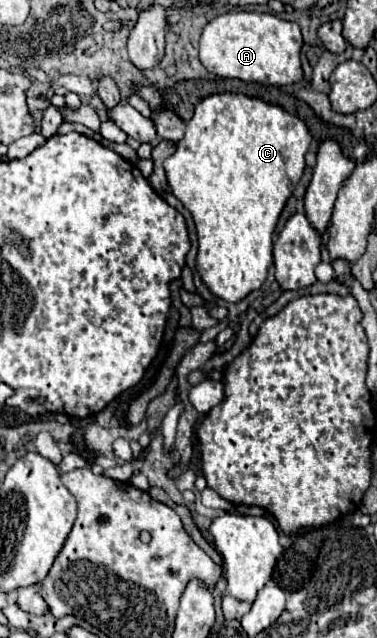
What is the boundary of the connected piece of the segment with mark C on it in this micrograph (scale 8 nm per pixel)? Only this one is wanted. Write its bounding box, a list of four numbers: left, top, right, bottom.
[165,93,313,303]

